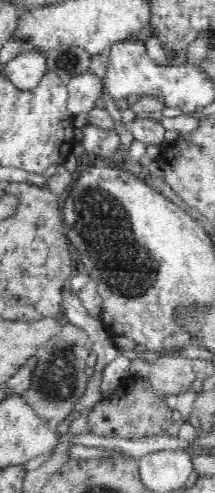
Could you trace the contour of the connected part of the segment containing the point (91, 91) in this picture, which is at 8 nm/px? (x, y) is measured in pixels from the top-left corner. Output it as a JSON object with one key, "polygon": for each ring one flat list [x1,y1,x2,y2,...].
{"polygon":[[93,71,71,77,67,82,68,109,72,113,90,113,96,101,104,96,104,83]]}

